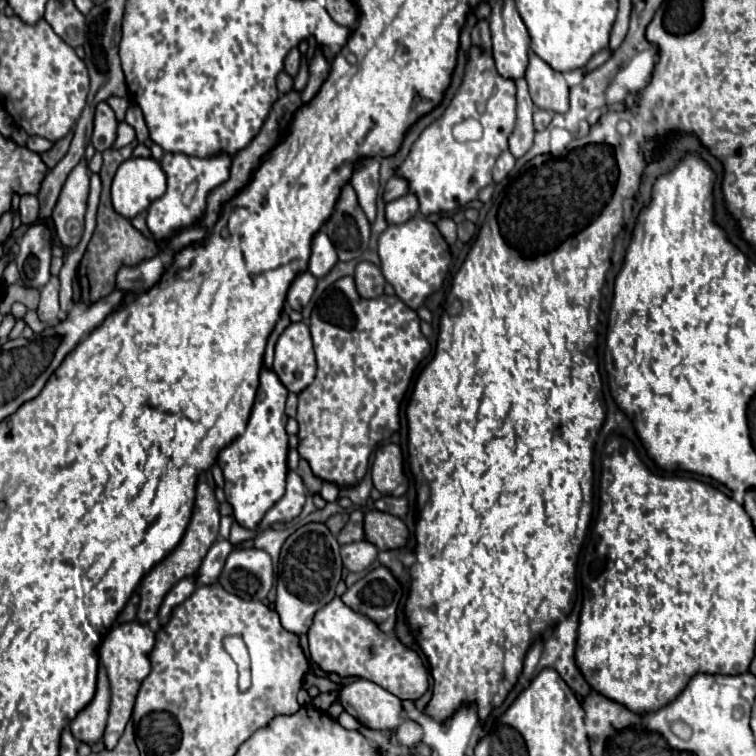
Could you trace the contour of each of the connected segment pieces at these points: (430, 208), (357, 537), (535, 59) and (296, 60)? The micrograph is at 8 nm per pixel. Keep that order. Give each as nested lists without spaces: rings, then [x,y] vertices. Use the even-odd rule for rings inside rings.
[[[472,45],[464,69],[464,81],[458,93],[452,97],[446,111],[428,125],[414,141],[408,157],[396,167],[396,175],[408,181],[410,193],[416,195],[422,215],[446,213],[478,197],[478,191],[492,181],[492,167],[502,151],[508,149],[508,137],[516,125],[516,85],[512,79],[498,75],[494,59],[484,53],[482,47]],[[474,117],[484,127],[480,141],[458,143],[452,137],[452,125],[462,119]]]
[[[356,509],[350,513],[350,521],[340,531],[338,541],[340,541],[340,545],[344,545],[344,543],[352,543],[352,541],[362,541],[362,539],[364,539],[364,513],[360,509]]]
[[[530,53],[526,69],[530,97],[538,109],[552,113],[566,113],[569,109],[569,87],[562,73],[554,71],[536,53]]]
[[[294,49],[294,51],[290,51],[290,55],[286,57],[284,71],[286,71],[290,77],[296,77],[298,69],[300,69],[300,51],[298,51],[298,49]]]

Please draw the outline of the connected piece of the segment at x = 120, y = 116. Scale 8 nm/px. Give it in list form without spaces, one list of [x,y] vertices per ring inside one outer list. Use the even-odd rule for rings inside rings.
[[[110,97],[108,103],[112,105],[112,111],[116,113],[116,119],[124,121],[124,113],[126,113],[126,109],[130,105],[130,99],[128,97]]]

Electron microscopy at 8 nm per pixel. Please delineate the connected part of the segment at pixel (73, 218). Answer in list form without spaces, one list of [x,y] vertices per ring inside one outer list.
[[[82,159],[68,175],[62,193],[58,197],[58,203],[52,211],[52,223],[56,237],[62,241],[62,245],[74,249],[84,231],[84,213],[86,213],[86,201],[90,191],[90,175],[88,175],[88,161]]]

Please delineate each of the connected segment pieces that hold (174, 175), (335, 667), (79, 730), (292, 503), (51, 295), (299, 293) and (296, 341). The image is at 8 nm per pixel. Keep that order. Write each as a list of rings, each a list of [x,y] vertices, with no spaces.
[[[164,153],[160,167],[166,173],[168,187],[162,197],[152,201],[148,207],[148,229],[154,237],[154,241],[170,239],[174,233],[194,227],[206,217],[206,199],[212,189],[226,183],[230,177],[230,157],[218,155],[214,159],[202,159],[202,157],[190,157],[184,153]]]
[[[334,597],[314,615],[314,623],[308,631],[308,643],[312,661],[324,673],[368,679],[398,699],[416,701],[428,691],[428,669],[422,657],[414,649],[406,647],[396,635],[384,633],[364,613],[352,611],[340,597]]]
[[[100,665],[96,695],[72,721],[72,735],[78,741],[84,741],[88,745],[94,745],[96,741],[100,741],[108,719],[108,707],[110,707],[110,685],[106,677],[106,669]]]
[[[288,471],[284,497],[274,507],[270,507],[270,511],[264,515],[262,523],[258,525],[258,531],[264,531],[274,523],[292,521],[294,517],[298,517],[302,513],[304,501],[306,501],[306,487],[304,487],[300,475],[296,471]]]
[[[50,277],[50,281],[40,291],[40,305],[38,305],[40,321],[54,321],[58,317],[58,313],[60,313],[58,291],[60,291],[58,277]]]
[[[302,271],[302,273],[298,273],[296,279],[292,281],[292,285],[290,285],[290,289],[288,289],[286,303],[288,303],[292,309],[300,311],[300,309],[310,301],[314,289],[316,289],[316,277],[310,275],[310,271]]]
[[[290,323],[276,341],[274,371],[292,393],[304,391],[316,375],[316,357],[308,325]]]

